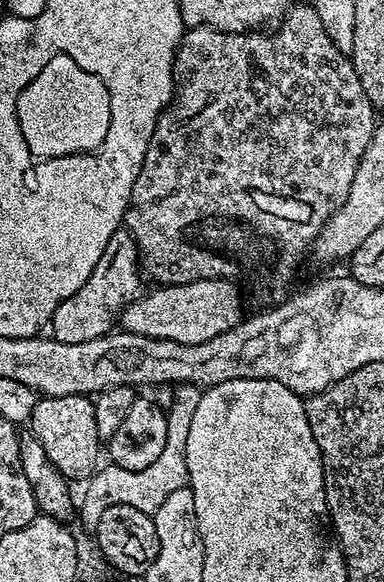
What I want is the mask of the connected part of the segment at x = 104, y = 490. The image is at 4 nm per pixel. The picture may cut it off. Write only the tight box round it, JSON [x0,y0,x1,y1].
[77,382,203,532]

